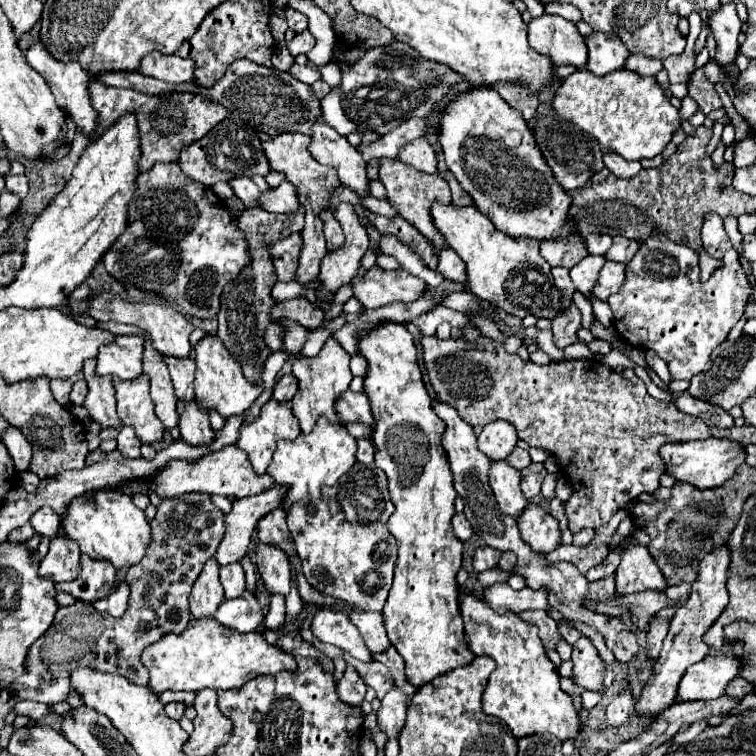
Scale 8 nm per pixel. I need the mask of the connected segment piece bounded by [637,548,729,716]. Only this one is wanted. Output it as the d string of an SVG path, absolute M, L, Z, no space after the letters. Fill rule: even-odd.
M715 548L701 560L701 572L697 582L691 584L691 598L685 606L677 608L675 616L671 618L669 634L663 642L663 650L659 660L653 666L653 676L647 680L641 700L637 702L637 712L643 712L647 716L657 716L663 710L667 710L675 698L677 698L677 684L681 682L681 676L685 674L685 668L691 664L703 660L709 654L709 646L701 640L701 636L709 630L709 626L719 618L723 608L727 606L727 574L729 574L729 550L727 548Z

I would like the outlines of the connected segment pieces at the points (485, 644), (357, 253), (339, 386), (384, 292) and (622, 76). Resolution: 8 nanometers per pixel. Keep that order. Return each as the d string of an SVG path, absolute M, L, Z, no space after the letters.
M461 594L461 616L469 650L475 656L489 656L497 662L483 694L483 710L507 724L515 738L537 734L565 740L575 736L579 732L579 714L573 698L559 688L559 672L547 658L537 626L513 614L495 614L485 600L473 594Z
M341 202L333 210L333 214L343 226L345 244L337 252L327 254L323 264L321 264L319 278L323 282L323 290L321 290L319 298L323 298L323 300L331 300L333 294L337 292L337 288L347 284L355 276L355 272L359 268L359 262L369 248L367 230L361 224L361 220L357 218L353 204Z
M327 340L321 352L315 358L295 358L293 360L293 376L299 380L299 392L293 398L293 414L299 420L301 432L309 434L311 428L317 424L317 418L325 416L331 424L341 424L337 412L335 412L335 402L345 390L349 390L349 384L353 380L353 374L349 370L349 360L351 356L337 344L337 340Z
M379 266L371 268L363 278L355 280L353 296L365 308L381 308L393 302L415 302L425 296L427 284L417 276L409 276L409 272L397 270L383 270Z
M625 68L605 76L595 76L589 70L573 72L555 90L551 106L559 118L573 122L603 148L621 154L625 160L643 160L661 154L681 124L677 108L665 98L657 80Z

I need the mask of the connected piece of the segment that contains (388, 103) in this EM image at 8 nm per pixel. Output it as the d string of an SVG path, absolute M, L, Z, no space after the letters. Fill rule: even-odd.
M369 48L369 52L363 52L357 62L339 64L341 84L331 88L331 92L321 100L321 108L323 120L341 136L349 136L353 132L377 132L379 136L383 136L409 118L429 116L439 104L443 104L445 96L455 84L467 82L465 76L453 72L453 68L449 68L447 64L437 64L421 56L415 58L413 66L385 68L381 66L385 52L385 48ZM425 96L429 100L425 100Z

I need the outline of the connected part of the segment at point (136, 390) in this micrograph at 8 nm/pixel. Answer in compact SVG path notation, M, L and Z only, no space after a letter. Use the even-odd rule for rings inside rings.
M141 374L139 378L127 380L127 382L113 378L113 386L115 386L115 396L117 396L117 414L119 414L121 422L125 426L133 426L135 434L141 442L145 442L145 444L159 442L165 432L165 426L161 424L161 420L157 420L157 414L153 412L153 400L149 396L149 376Z

